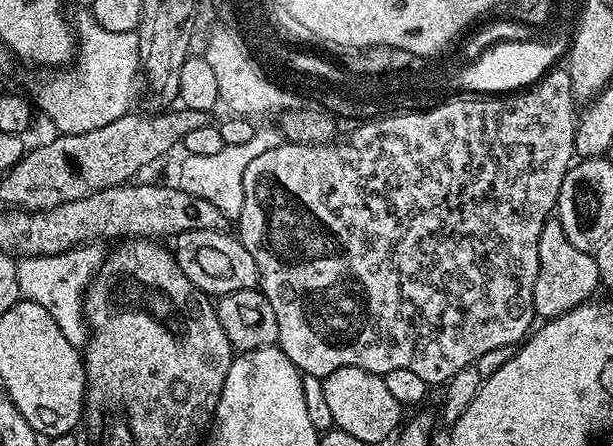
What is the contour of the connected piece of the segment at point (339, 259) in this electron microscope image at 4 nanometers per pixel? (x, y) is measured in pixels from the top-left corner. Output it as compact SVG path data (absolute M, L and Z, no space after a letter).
M553 67L544 76L539 77L533 85L526 85L511 93L484 95L479 99L472 95L463 96L456 97L453 101L441 100L439 105L432 109L425 109L423 113L394 113L391 117L373 117L361 120L357 124L360 126L350 130L348 137L342 138L343 136L341 136L339 139L333 139L321 145L303 145L297 141L285 143L274 147L274 151L265 151L262 155L258 155L258 159L254 159L254 163L250 163L250 167L246 167L246 175L242 179L244 198L242 199L242 211L238 218L238 224L240 224L238 236L246 247L246 251L250 251L250 255L254 255L260 292L268 300L270 307L274 307L274 319L278 319L278 347L286 355L286 359L290 359L290 363L294 363L294 367L300 370L301 374L323 379L342 367L358 367L362 371L381 375L390 371L414 371L414 375L418 375L428 386L443 386L451 377L458 375L458 371L462 371L462 367L474 363L474 359L479 359L481 355L486 355L486 351L498 351L498 347L507 345L519 346L529 336L530 330L533 328L532 320L536 321L538 317L534 307L534 285L539 269L538 239L542 235L542 227L553 216L562 191L562 179L566 179L569 169L574 164L576 157L574 135L578 120L578 102L570 87L570 75L567 68L564 67Z

